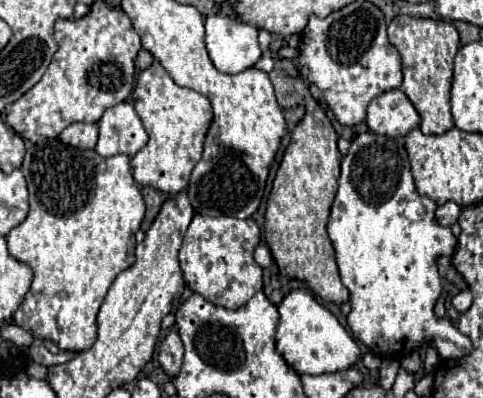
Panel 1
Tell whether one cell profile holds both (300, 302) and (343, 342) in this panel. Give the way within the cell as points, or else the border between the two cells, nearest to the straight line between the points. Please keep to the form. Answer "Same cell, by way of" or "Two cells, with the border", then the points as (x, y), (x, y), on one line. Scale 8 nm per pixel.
Same cell, by way of (313, 316)

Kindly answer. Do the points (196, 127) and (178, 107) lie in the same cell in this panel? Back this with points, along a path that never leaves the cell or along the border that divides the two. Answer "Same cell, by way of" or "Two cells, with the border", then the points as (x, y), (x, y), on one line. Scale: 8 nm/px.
Same cell, by way of (187, 117)

